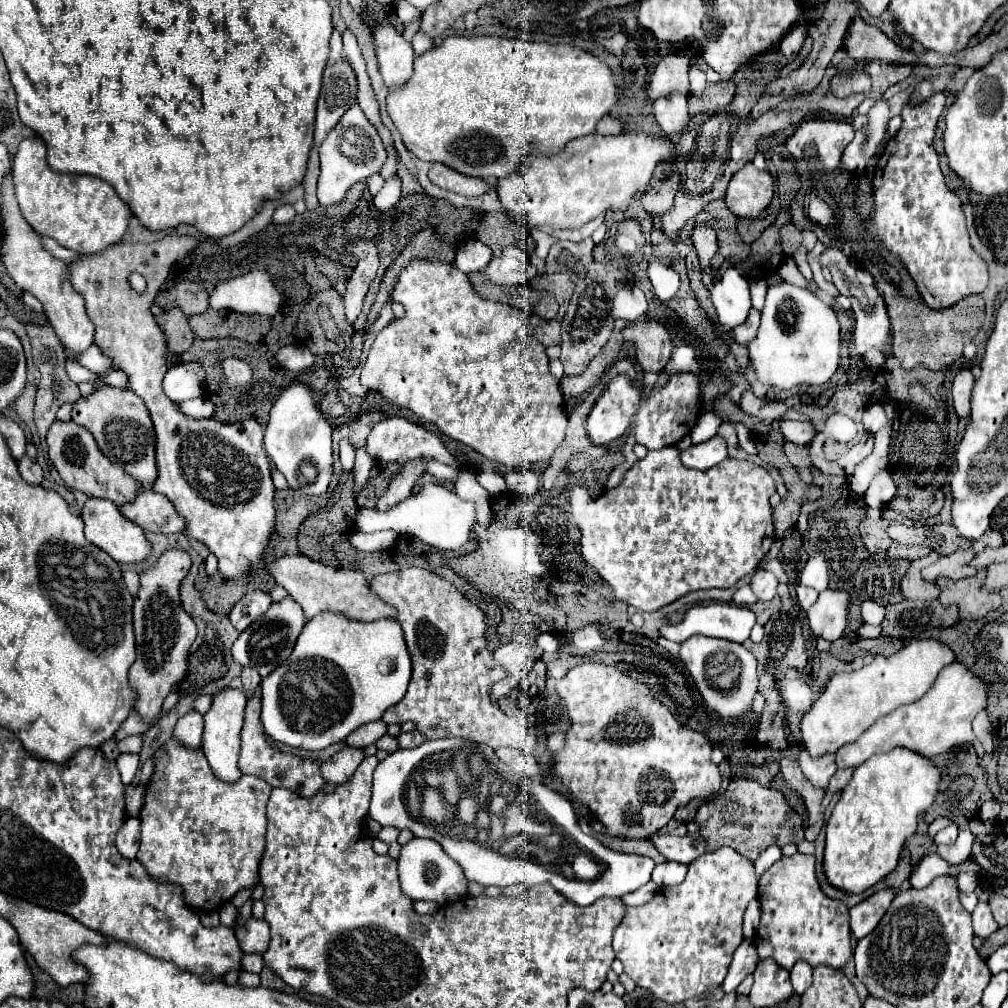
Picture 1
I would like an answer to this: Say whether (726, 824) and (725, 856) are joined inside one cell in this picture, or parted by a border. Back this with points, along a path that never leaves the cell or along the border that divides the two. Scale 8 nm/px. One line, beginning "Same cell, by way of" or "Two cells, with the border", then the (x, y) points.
Two cells, with the border (707, 852), (716, 851), (720, 847), (728, 846), (736, 849), (740, 855), (744, 855), (744, 857), (754, 862)

